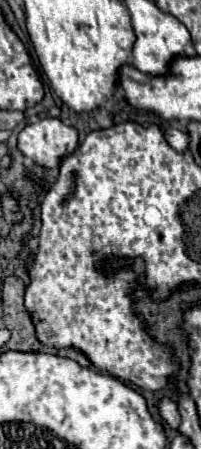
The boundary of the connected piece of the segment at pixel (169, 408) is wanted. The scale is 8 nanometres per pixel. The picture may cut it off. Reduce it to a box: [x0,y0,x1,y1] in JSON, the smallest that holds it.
[156,397,178,429]

